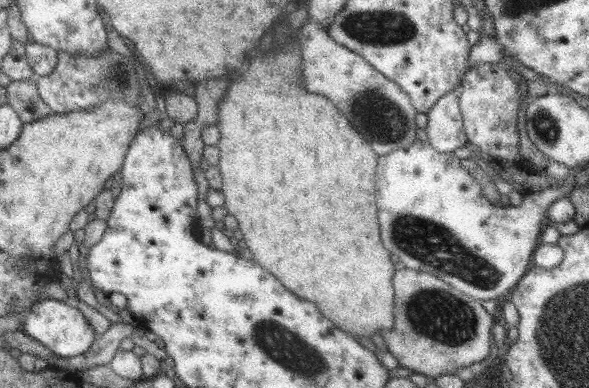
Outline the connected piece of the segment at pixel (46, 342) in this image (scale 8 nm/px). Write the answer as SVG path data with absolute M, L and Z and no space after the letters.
M42 299L30 306L21 318L23 324L20 325L20 329L26 335L38 341L40 345L44 345L46 349L50 349L54 355L68 357L74 361L90 348L96 336L88 321L84 319L84 315L70 302Z

